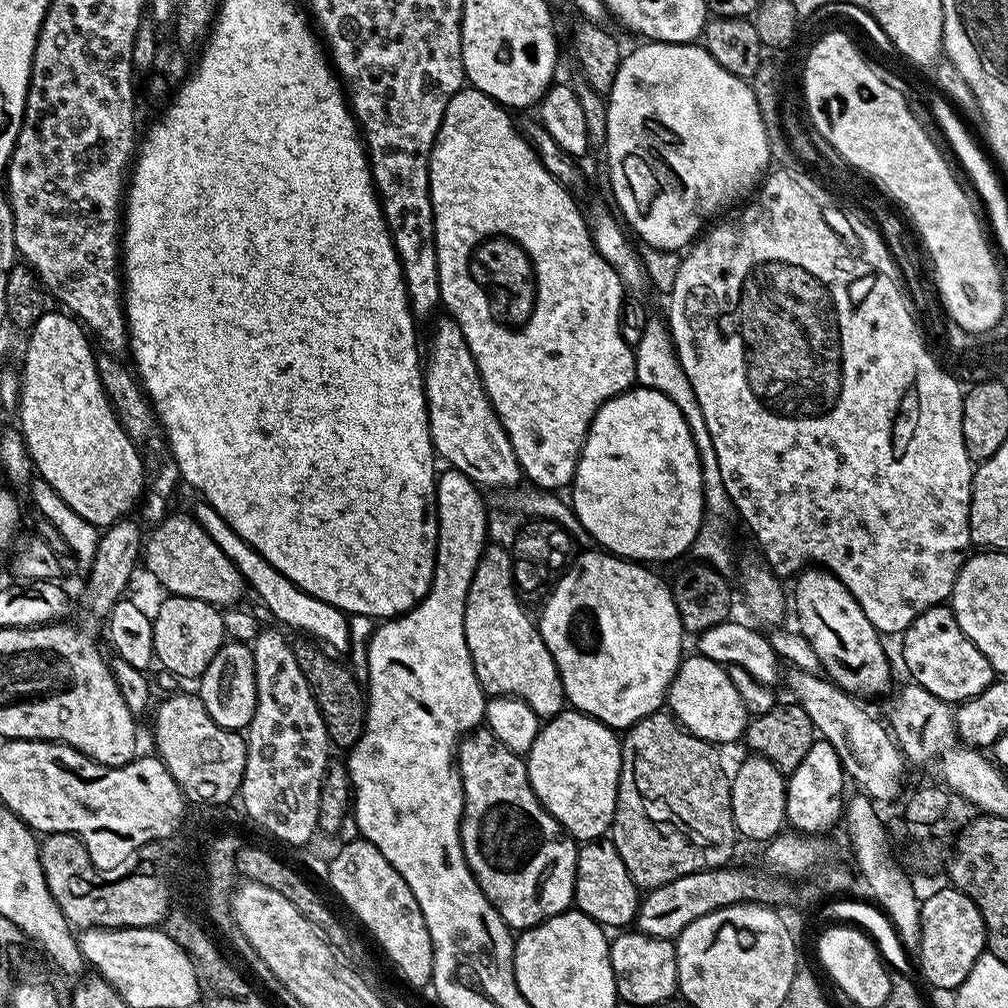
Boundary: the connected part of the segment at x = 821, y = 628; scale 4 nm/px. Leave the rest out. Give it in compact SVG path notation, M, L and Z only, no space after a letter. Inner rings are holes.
M809 566L795 577L798 631L818 654L827 679L856 698L880 696L892 684L892 664L881 633L866 618L862 606L832 572Z

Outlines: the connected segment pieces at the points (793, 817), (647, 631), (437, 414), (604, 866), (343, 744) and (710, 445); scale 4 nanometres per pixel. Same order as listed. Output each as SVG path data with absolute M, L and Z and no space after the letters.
M823 738L812 741L806 758L787 777L786 820L797 833L820 834L838 824L844 811L844 782L846 773L842 762L830 742Z
M607 550L581 551L571 561L570 567L567 569L569 572L565 576L563 573L557 579L556 585L543 601L542 607L544 609L541 610L540 616L538 615L538 627L542 634L542 642L546 642L546 650L550 650L550 654L558 666L558 674L562 678L562 686L564 687L567 703L575 711L585 712L587 716L592 716L598 722L602 722L613 730L627 730L632 725L637 724L642 718L652 716L655 712L659 712L665 707L668 687L672 684L674 674L678 670L681 659L686 652L686 649L684 649L686 633L682 622L678 618L678 606L674 606L671 587L666 583L666 580L663 580L660 576L655 576L648 568L651 567L635 560L615 555Z
M442 316L434 328L430 348L428 352L426 350L424 377L429 432L435 453L442 460L444 458L447 465L466 473L478 486L484 488L490 486L494 488L493 490L515 487L521 481L522 473L520 464L517 462L517 455L514 454L513 444L489 402L477 363L474 362L473 355L466 346L465 336L456 321L449 316Z
M610 838L590 840L579 845L576 854L576 894L574 904L591 920L605 929L624 930L636 919L636 911L640 909L641 889L630 878L630 870L626 870L626 862L622 862L622 854L614 846Z
M300 638L300 641L295 641L292 644L292 650L298 660L299 669L312 687L313 696L325 720L331 743L337 749L340 747L341 750L354 747L358 738L362 738L366 719L366 692L362 684L356 680L351 667L343 659L337 658L331 651L325 650L311 638Z
M650 318L644 327L644 333L640 341L634 345L636 354L636 384L641 388L653 388L662 394L666 394L666 398L670 398L670 402L674 402L674 406L678 406L678 410L684 416L684 421L688 423L688 429L692 431L692 441L696 444L696 453L700 456L700 473L704 476L704 511L707 519L701 524L696 540L692 544L690 552L697 561L711 564L719 572L727 573L728 567L732 564L732 540L728 537L728 532L724 529L724 524L720 520L716 520L719 516L724 516L727 512L733 511L730 498L726 494L726 486L722 482L722 474L718 470L718 454L714 454L714 442L710 438L710 430L706 430L706 418L702 418L702 406L698 406L698 398L694 398L694 390L690 386L690 378L686 378L686 370L682 370L680 359L676 353L676 348L672 345L672 334L668 331L667 323L663 319L656 320Z

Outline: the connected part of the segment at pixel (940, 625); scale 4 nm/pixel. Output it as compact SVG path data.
M937 606L926 610L902 633L904 640L904 664L908 667L911 679L918 686L930 690L934 698L947 700L956 706L965 700L982 694L994 681L990 662L966 638L962 626L958 626L951 607Z

